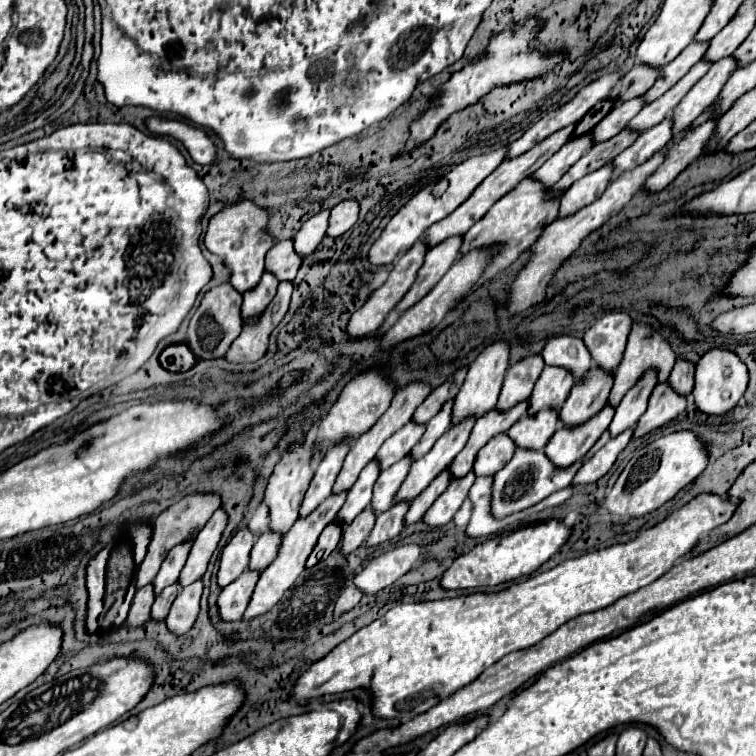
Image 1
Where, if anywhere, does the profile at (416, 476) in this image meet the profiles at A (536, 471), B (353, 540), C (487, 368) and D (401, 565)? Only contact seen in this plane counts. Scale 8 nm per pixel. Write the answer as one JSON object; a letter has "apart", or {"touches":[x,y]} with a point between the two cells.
{"A":"apart","B":"apart","C":{"touches":[465,418]},"D":"apart"}

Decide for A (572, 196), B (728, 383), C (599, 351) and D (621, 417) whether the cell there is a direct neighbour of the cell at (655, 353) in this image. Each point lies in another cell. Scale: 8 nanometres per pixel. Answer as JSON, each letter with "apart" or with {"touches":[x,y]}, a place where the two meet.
{"A":"apart","B":"apart","C":{"touches":[625,347]},"D":{"touches":[633,385]}}

